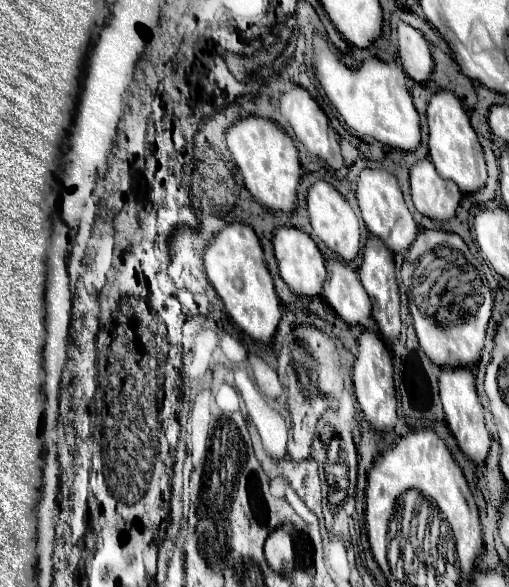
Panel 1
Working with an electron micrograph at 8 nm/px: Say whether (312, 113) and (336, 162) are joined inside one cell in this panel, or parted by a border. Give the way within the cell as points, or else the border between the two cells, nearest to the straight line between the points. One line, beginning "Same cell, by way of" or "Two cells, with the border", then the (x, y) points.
Same cell, by way of (318, 133), (334, 161)

